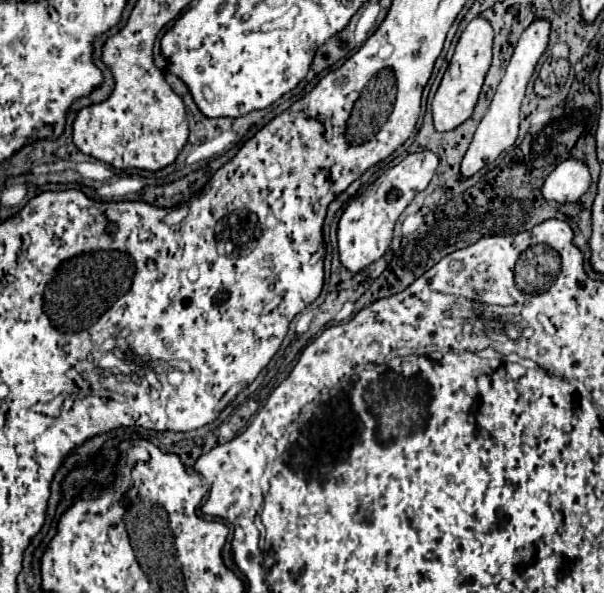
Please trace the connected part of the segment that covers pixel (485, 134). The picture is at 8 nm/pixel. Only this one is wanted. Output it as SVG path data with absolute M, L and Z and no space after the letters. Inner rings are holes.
M535 21L523 31L519 43L515 47L515 53L509 61L509 67L505 71L505 77L501 79L501 83L495 91L495 97L493 97L485 117L481 119L481 123L473 135L473 141L461 161L461 169L459 169L461 179L473 177L477 171L481 171L487 165L487 161L495 161L499 157L499 153L503 153L505 149L509 149L515 143L517 131L519 131L519 107L521 107L521 101L525 95L525 87L535 71L539 57L543 55L545 47L547 47L547 39L549 39L549 23L547 21Z

